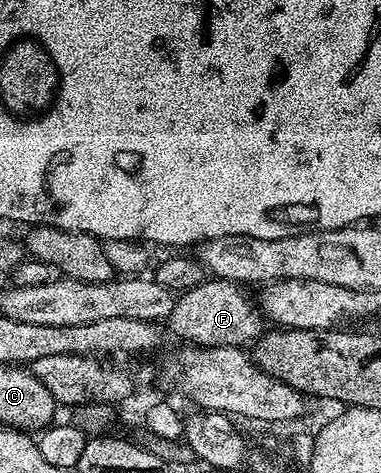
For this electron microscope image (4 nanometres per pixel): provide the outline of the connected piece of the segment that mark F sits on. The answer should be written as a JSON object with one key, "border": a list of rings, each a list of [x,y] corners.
{"border":[[[207,278],[194,288],[188,288],[177,296],[168,320],[168,327],[187,344],[199,347],[240,347],[253,344],[263,334],[264,316],[245,295],[243,288],[227,279]]]}

